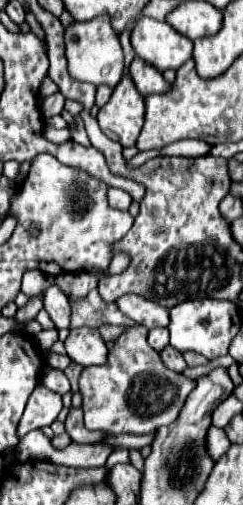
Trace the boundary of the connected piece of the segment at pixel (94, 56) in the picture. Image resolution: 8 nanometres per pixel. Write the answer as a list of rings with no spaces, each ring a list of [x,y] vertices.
[[[97,16],[85,22],[71,22],[65,28],[65,56],[69,74],[79,82],[91,82],[95,86],[117,86],[123,74],[123,52],[115,30],[111,28],[111,16]]]

